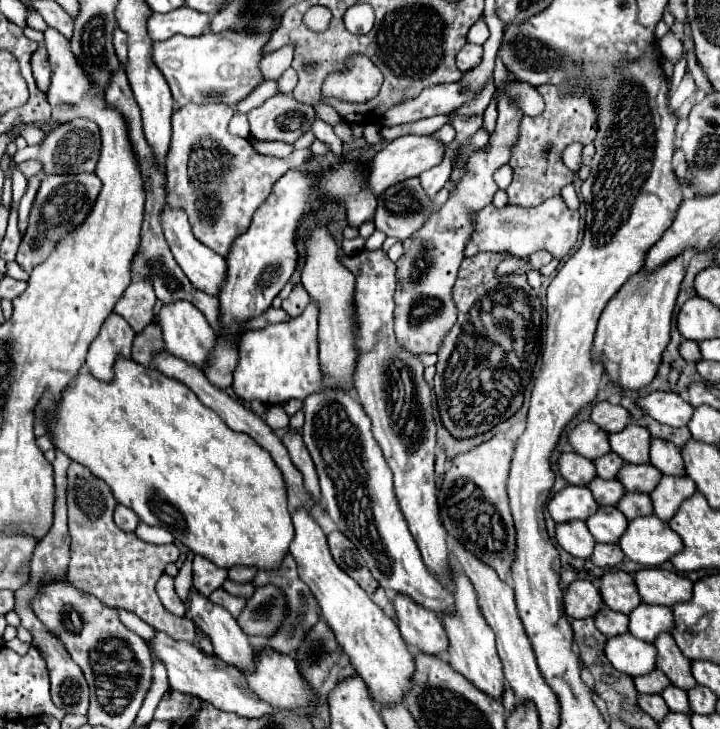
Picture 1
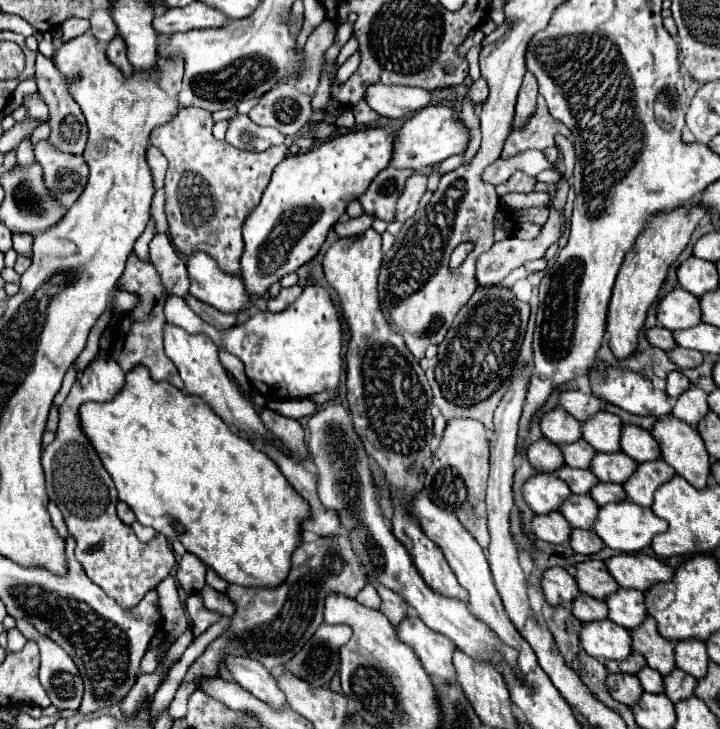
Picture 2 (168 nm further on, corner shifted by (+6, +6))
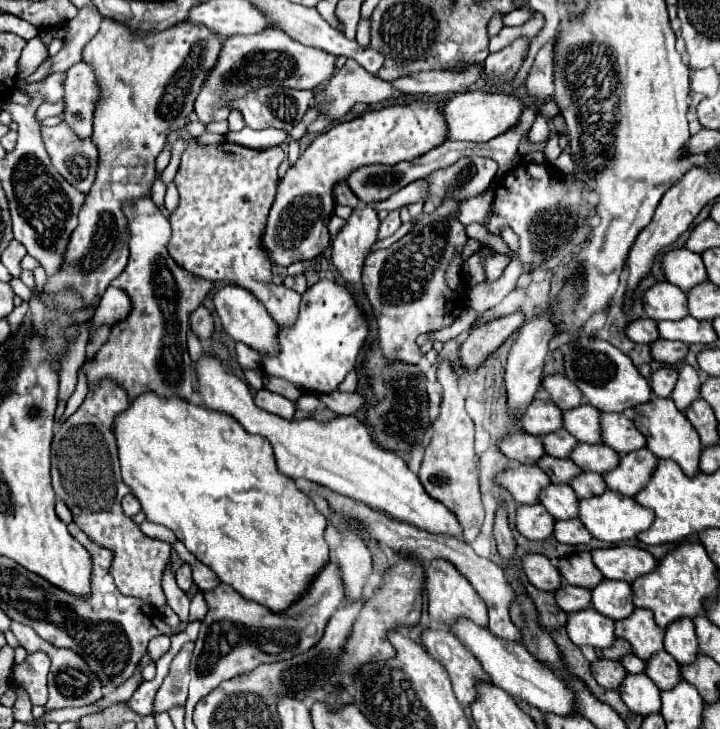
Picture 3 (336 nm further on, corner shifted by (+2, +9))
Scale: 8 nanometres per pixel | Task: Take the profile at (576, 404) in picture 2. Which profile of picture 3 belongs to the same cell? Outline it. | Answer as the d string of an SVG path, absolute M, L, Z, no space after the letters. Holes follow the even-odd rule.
M546 375L540 387L544 387L544 391L550 395L550 401L562 411L584 403L578 389L574 389L574 385L570 385L570 381L566 381L562 375Z

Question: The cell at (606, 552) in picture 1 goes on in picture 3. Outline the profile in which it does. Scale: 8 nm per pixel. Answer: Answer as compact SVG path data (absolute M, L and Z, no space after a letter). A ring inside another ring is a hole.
M578 519L556 521L552 535L560 543L566 543L566 545L582 545L582 543L588 543L592 539L592 535L588 533L588 529Z

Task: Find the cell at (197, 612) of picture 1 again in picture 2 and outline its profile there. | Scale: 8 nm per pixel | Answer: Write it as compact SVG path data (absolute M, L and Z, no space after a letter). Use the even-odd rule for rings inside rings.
M226 656L224 662L232 678L242 688L246 688L248 692L254 692L254 696L266 700L268 704L274 704L274 706L286 704L286 696L282 696L282 690L274 684L270 670L266 670L260 662L246 656Z

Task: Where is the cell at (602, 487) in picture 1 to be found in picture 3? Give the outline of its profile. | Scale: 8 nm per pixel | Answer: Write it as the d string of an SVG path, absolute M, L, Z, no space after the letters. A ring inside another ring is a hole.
M550 455L540 457L536 465L550 477L552 483L570 483L570 479L580 473L580 469L570 459L558 459Z

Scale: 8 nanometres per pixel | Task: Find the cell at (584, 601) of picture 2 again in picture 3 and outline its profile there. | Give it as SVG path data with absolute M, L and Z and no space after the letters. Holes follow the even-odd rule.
M562 581L560 589L554 591L554 599L556 599L558 607L564 609L566 613L590 607L590 591L584 589L584 587L566 585L566 581Z

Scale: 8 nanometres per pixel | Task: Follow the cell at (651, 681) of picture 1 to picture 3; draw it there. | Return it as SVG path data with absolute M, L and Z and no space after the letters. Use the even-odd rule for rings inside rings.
M616 639L610 647L600 649L600 655L602 655L602 657L614 659L614 661L618 661L622 655L628 655L628 653L632 653L632 649L630 649L630 645L628 645L626 641L622 641L622 639Z

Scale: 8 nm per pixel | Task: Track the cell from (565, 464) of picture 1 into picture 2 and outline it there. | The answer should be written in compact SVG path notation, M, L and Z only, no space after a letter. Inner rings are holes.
M550 440L534 442L528 448L528 460L538 472L556 472L558 468L564 466L562 450L556 444L552 444Z

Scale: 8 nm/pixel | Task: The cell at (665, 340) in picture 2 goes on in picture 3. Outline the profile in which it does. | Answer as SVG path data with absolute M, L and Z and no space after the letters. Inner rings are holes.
M636 319L626 325L626 337L630 337L634 343L652 343L658 339L656 323L652 319Z

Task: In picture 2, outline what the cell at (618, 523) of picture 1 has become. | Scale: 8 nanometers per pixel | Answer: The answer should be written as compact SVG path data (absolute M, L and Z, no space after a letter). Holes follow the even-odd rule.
M572 494L566 504L562 504L560 514L574 526L582 530L592 530L598 518L598 504L590 496Z

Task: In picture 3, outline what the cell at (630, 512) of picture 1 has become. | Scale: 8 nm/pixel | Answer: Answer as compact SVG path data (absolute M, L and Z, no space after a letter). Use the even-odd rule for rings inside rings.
M582 471L568 485L574 489L578 499L594 497L594 495L606 491L606 485L602 485L602 475L600 473L592 473L592 471Z

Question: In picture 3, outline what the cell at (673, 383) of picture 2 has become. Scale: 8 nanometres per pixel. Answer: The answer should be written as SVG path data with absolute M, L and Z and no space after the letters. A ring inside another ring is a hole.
M662 367L658 371L654 371L652 379L650 379L650 387L652 387L652 393L656 397L670 397L672 389L674 389L674 381L676 381L678 373L676 369L672 367Z

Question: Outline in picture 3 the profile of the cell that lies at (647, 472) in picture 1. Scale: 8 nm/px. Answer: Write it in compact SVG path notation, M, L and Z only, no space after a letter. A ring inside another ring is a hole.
M578 443L574 451L570 453L570 459L582 469L582 471L594 471L594 473L606 473L606 469L612 469L618 465L618 453L614 449L602 445L602 443Z

